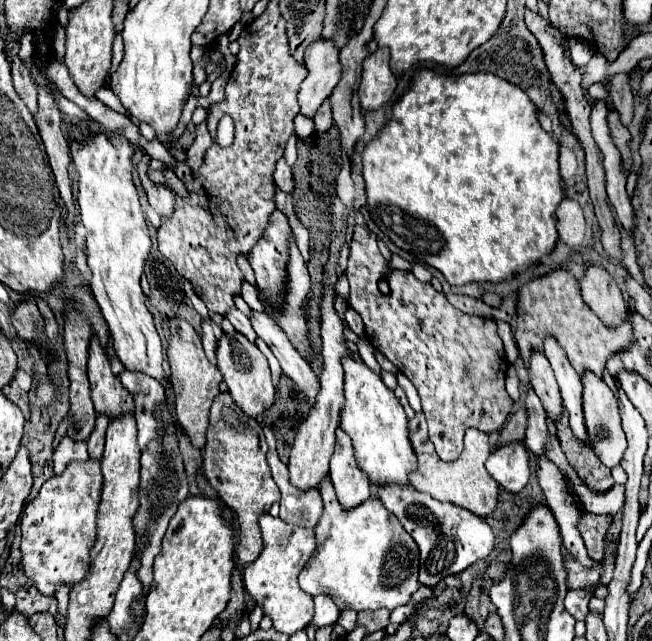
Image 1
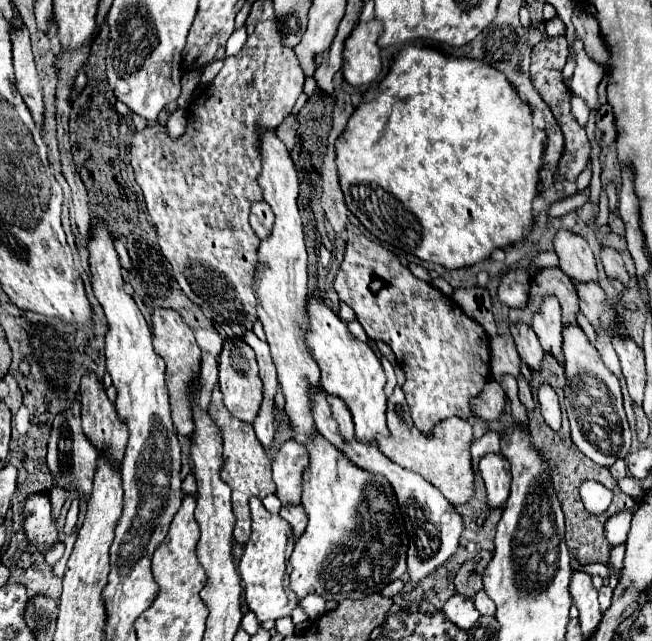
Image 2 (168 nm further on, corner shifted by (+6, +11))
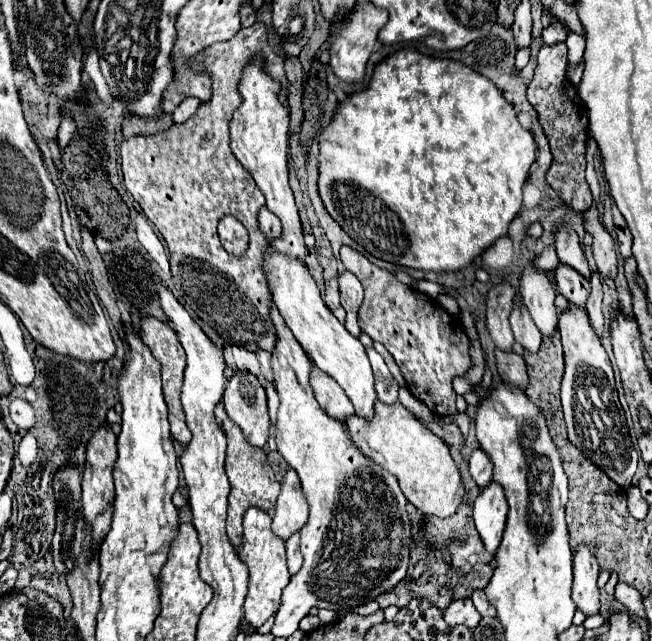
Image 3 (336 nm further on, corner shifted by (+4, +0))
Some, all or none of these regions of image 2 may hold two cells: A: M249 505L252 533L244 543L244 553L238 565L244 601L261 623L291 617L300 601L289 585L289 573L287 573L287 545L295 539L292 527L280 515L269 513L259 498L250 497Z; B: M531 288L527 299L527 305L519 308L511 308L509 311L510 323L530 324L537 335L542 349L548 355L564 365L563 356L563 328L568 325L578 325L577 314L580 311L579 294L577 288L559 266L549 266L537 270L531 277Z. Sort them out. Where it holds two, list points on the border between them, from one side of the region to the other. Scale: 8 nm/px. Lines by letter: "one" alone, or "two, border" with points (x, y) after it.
A: one
B: two, border (530, 323), (531, 317), (540, 304), (549, 295), (552, 295), (559, 303), (563, 326)

